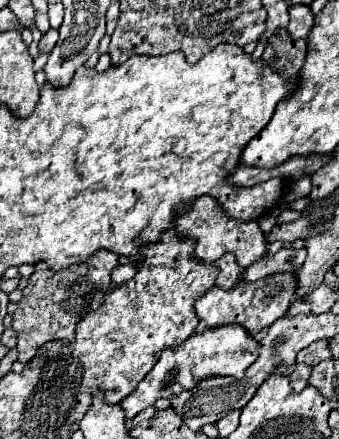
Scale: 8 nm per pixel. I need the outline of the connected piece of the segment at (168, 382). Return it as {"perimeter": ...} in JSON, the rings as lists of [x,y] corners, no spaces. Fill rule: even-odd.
{"perimeter":[[[224,325],[218,329],[206,329],[204,333],[194,333],[176,349],[164,349],[158,363],[152,371],[138,383],[138,387],[120,403],[126,411],[128,419],[132,419],[138,411],[154,405],[160,397],[178,395],[182,389],[192,389],[200,379],[212,375],[230,375],[240,379],[246,369],[258,359],[260,343],[246,333],[240,325]]]}

